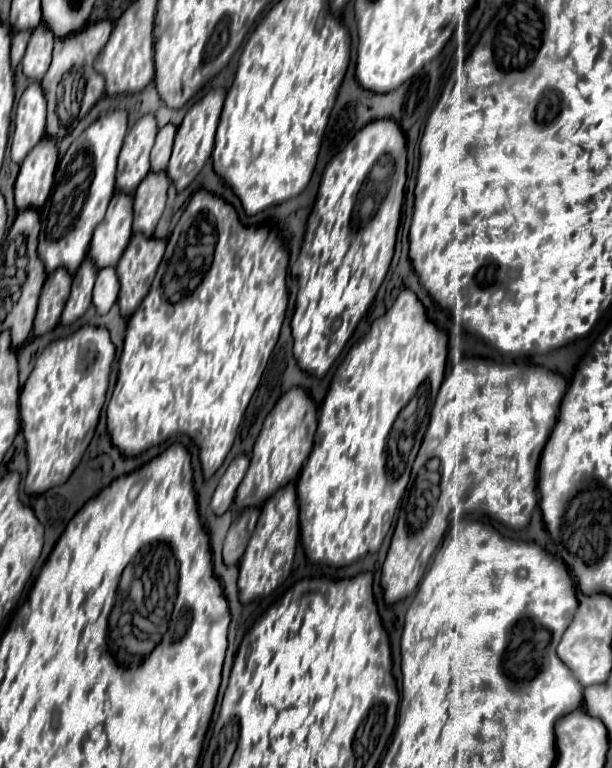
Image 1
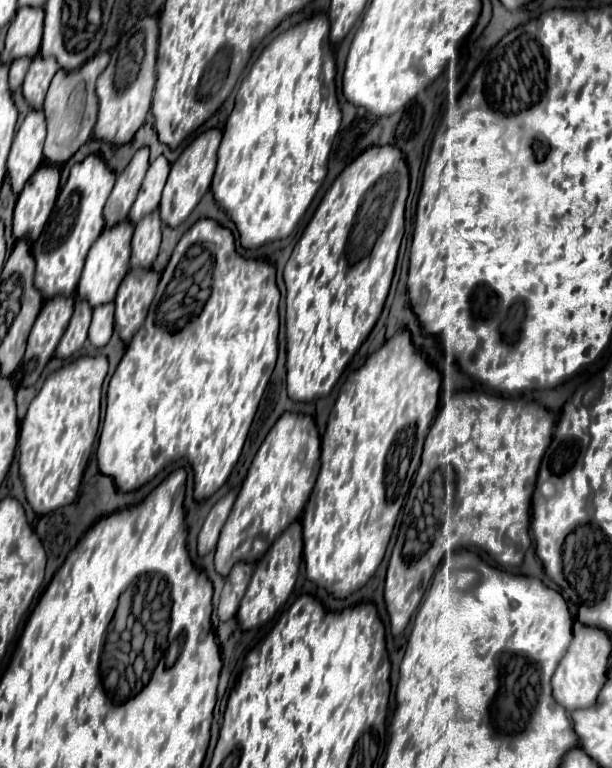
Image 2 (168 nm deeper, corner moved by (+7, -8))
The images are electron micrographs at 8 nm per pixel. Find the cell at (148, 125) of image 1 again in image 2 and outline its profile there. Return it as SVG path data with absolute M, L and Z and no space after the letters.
M144 147L132 157L124 173L116 177L116 185L104 207L104 219L106 219L108 229L128 219L128 211L138 195L138 189L142 185L146 171L148 171L148 149Z

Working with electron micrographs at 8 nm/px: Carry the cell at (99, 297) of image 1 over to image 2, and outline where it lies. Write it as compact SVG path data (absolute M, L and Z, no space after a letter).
M114 303L100 305L94 309L90 325L90 343L94 347L104 347L114 331Z

